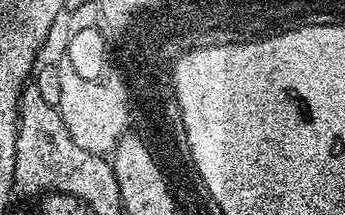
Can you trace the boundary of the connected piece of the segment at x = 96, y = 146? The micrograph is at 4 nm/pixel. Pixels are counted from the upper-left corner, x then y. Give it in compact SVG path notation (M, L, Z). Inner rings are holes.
M65 56L56 64L59 72L59 104L61 119L71 132L71 140L92 154L109 156L117 149L117 143L126 137L129 126L129 90L121 82L108 82L105 78L84 78L77 71L72 57Z

